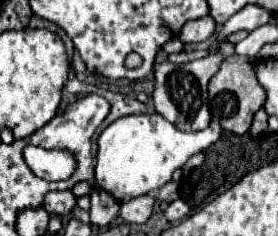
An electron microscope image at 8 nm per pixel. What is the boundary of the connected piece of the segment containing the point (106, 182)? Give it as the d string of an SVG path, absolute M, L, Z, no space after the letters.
M160 114L122 116L100 134L96 186L110 192L120 202L150 194L170 182L172 172L182 168L190 156L208 150L220 138L220 132L222 128L218 122L210 122L210 126L200 132L180 132Z

